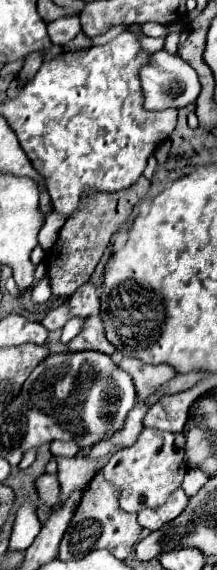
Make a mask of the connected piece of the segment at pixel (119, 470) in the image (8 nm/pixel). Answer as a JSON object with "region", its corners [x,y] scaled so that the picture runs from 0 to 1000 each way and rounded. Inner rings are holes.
{"region":[[[659,753],[613,784],[539,791],[475,819],[484,840],[558,854],[558,889],[594,900],[641,900],[677,889],[733,889],[760,882],[760,875],[834,854],[853,830],[853,763],[714,753]]]}

